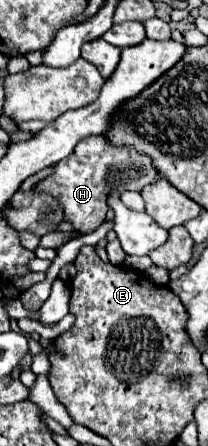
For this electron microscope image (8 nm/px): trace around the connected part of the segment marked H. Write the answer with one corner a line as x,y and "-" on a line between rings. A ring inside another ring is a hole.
104,135
84,137
74,153
54,165
54,173
40,181
38,187
44,193
54,195
66,213
66,221
74,225
78,233
92,233
106,217
108,195
116,191
142,191
142,187
154,183
158,171
148,155
134,151
132,147
114,147

